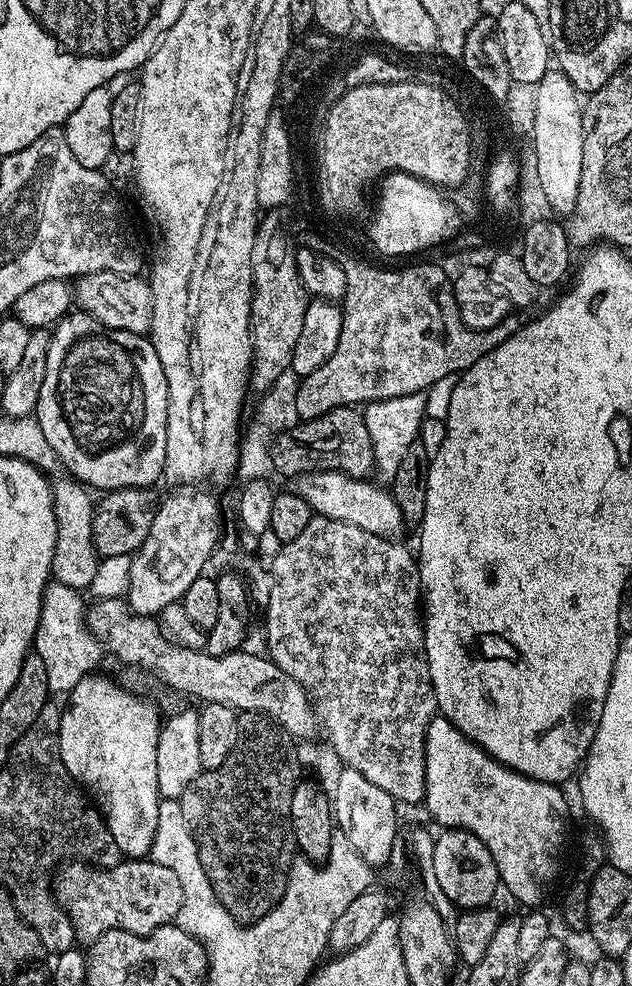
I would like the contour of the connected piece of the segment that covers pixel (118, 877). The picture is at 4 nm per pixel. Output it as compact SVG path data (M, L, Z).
M128 858L118 866L103 870L97 870L84 862L65 863L55 873L54 895L57 904L70 918L77 941L84 946L90 946L99 936L110 930L126 930L130 934L148 936L164 924L173 923L178 914L178 906L182 906L182 885L178 883L174 870L167 866L158 866L158 862L151 858Z

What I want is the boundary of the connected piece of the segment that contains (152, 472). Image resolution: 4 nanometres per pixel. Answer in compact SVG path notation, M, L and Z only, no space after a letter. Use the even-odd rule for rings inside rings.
M69 311L67 316L62 317L61 320L56 321L54 327L51 329L48 338L48 349L46 350L46 378L42 378L42 394L36 403L36 410L34 413L36 420L41 424L42 431L46 434L46 439L54 448L54 453L58 456L61 462L64 463L67 475L75 478L81 484L87 486L89 489L97 490L111 490L114 488L152 488L155 485L155 480L158 481L164 474L164 463L166 462L166 418L168 417L168 391L166 390L166 374L162 370L162 362L158 362L158 354L154 350L151 339L147 335L139 336L133 332L123 332L122 330L114 330L107 328L106 325L98 323L93 316L88 316L82 311Z

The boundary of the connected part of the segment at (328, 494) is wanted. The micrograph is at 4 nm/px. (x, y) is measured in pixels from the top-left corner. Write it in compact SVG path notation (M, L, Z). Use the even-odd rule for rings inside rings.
M305 472L304 475L295 477L294 492L312 507L315 515L370 530L370 534L395 537L395 532L405 527L402 510L398 510L391 491L384 489L383 492L370 481L368 478L348 476L345 472Z

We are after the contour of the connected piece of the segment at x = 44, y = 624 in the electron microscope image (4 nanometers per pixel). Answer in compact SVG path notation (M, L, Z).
M51 581L43 594L42 610L40 611L39 628L33 640L33 651L42 660L46 669L47 686L51 693L67 694L82 680L97 671L96 666L104 655L103 645L99 640L93 638L88 631L86 623L86 600L82 598L83 593L74 587L65 586L56 581Z

